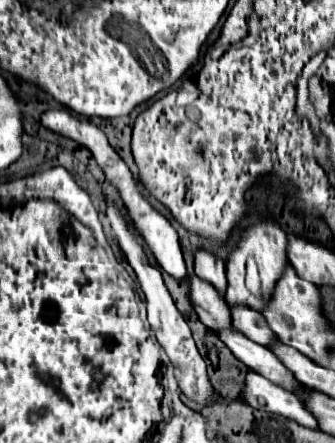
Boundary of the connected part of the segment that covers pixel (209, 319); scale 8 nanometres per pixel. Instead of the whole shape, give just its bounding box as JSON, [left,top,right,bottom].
[188,275,232,329]

